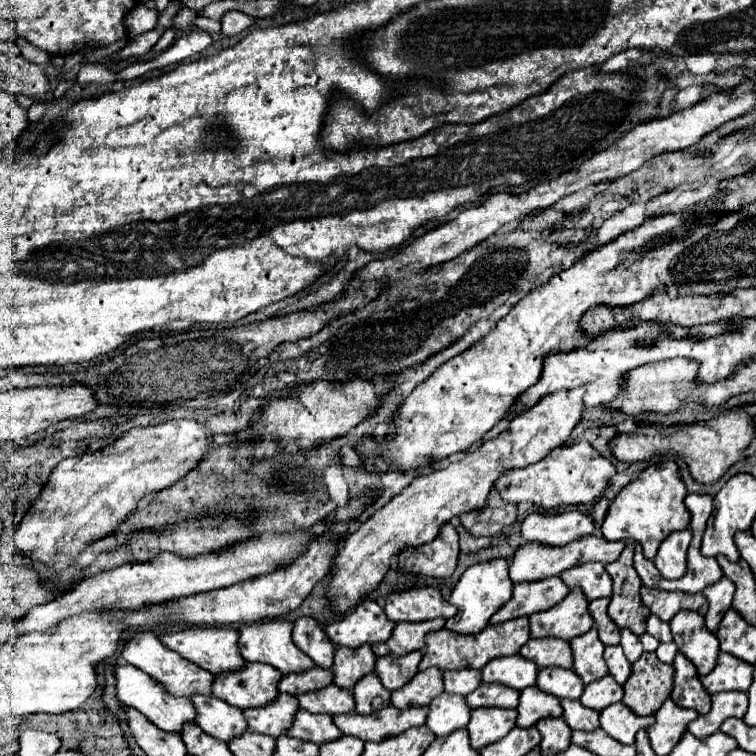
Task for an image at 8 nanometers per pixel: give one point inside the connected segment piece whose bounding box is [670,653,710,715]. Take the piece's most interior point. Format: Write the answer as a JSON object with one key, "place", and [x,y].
{"place":[688,692]}

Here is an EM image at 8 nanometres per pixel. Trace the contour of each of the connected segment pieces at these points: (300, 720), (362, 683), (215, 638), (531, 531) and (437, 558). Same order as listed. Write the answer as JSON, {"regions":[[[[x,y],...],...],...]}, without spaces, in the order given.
{"regions":[[[[300,709],[294,717],[292,727],[288,729],[288,735],[322,745],[326,741],[334,741],[342,737],[342,731],[334,725],[332,715],[312,715],[310,711]]],[[[370,673],[356,683],[354,699],[358,713],[372,713],[390,705],[390,691],[380,683],[376,673]]],[[[192,625],[186,627],[182,631],[174,631],[174,633],[160,633],[158,635],[160,641],[170,647],[172,651],[178,651],[184,659],[200,665],[202,669],[220,675],[220,673],[228,673],[228,671],[238,671],[246,665],[246,661],[242,659],[240,651],[238,651],[238,631],[232,627],[204,627],[204,625]]],[[[566,511],[560,515],[530,513],[522,523],[522,537],[526,541],[540,541],[548,545],[568,545],[584,535],[594,535],[596,523],[580,511]]],[[[446,523],[432,543],[404,549],[398,555],[398,569],[406,575],[444,579],[454,573],[458,553],[458,531]]]]}

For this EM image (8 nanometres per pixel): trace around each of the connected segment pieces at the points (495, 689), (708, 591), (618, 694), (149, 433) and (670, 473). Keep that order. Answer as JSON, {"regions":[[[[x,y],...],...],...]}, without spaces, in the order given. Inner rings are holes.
{"regions":[[[[482,683],[476,691],[466,695],[466,701],[472,709],[476,709],[476,707],[516,709],[518,697],[520,697],[520,693],[512,691],[510,687],[500,687],[498,683]]],[[[722,577],[718,583],[706,587],[702,593],[708,599],[708,613],[706,613],[706,627],[716,633],[724,613],[732,607],[732,597],[734,597],[734,583],[726,577]]],[[[606,675],[598,681],[592,681],[590,685],[586,685],[584,689],[584,695],[580,697],[580,701],[590,707],[590,709],[596,709],[596,711],[602,711],[604,707],[616,703],[616,701],[622,701],[622,685],[618,685],[612,675]]],[[[176,419],[154,427],[130,429],[96,453],[60,461],[14,535],[18,551],[26,557],[54,563],[58,571],[66,569],[88,543],[112,533],[144,495],[174,485],[194,469],[210,445],[212,437],[206,437],[204,425]]],[[[674,461],[650,465],[640,473],[636,481],[626,485],[610,503],[610,509],[602,523],[602,535],[608,541],[636,541],[642,545],[644,557],[654,559],[660,543],[670,533],[688,529],[690,525],[690,511],[684,505],[684,497],[686,487],[680,479],[678,465]]]]}

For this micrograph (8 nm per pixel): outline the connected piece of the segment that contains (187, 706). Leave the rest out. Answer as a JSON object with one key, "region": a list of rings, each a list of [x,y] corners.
{"region":[[[118,665],[116,667],[116,681],[118,681],[118,699],[126,707],[138,709],[158,729],[168,731],[168,733],[182,733],[182,727],[186,723],[194,723],[196,709],[192,709],[192,701],[188,697],[166,695],[164,687],[160,683],[156,683],[152,677],[144,675],[144,671],[140,671],[132,665]]]}

